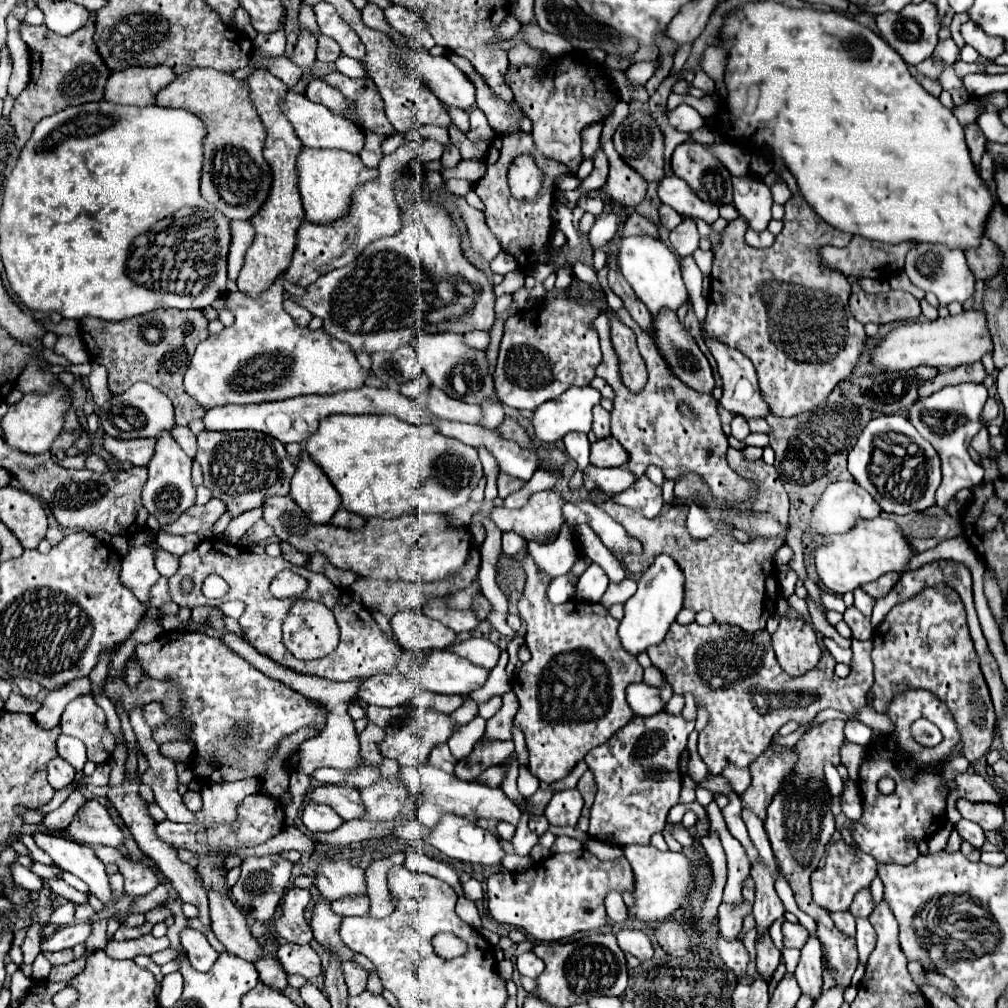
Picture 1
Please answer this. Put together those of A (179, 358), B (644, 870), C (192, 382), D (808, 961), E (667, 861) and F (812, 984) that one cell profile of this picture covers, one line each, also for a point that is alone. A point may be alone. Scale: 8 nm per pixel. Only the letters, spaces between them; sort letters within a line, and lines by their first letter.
A
B E
C
D F

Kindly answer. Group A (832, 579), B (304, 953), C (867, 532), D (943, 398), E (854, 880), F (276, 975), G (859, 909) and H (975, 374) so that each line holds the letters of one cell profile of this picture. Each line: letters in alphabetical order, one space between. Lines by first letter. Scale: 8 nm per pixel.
A C
B
D
E
F
G
H

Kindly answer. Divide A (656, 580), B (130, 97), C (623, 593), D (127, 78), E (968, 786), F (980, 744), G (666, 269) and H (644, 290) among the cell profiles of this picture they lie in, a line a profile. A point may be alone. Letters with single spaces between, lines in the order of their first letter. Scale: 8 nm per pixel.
A
B D
C
E
F
G H

